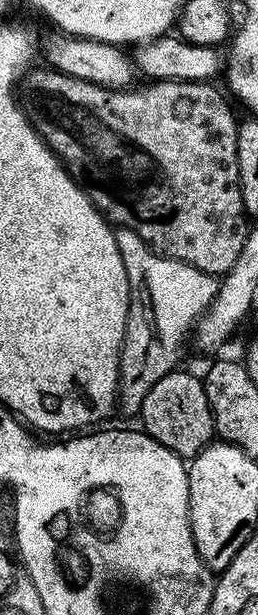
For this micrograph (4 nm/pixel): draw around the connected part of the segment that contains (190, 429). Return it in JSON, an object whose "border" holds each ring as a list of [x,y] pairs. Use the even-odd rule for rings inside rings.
{"border":[[[175,370],[170,372],[152,390],[148,390],[148,398],[144,398],[144,406],[140,413],[141,427],[146,435],[156,442],[168,446],[177,456],[193,458],[203,452],[206,445],[215,439],[214,415],[208,406],[208,394],[204,390],[202,380],[190,372]]]}

